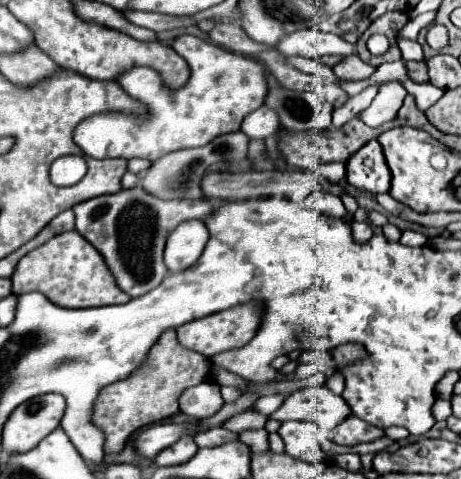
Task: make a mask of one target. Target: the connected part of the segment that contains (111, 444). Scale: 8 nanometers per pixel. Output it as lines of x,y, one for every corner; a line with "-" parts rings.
166,330
158,344
150,350
148,360
142,368
138,368
130,378
122,382
114,382
106,386
94,406
94,424
98,424
106,434
106,452
118,452
124,442
136,432
140,426
164,420
178,412
178,396
188,386
196,386
206,380
210,370
208,360
194,352
184,348
176,340
174,330

